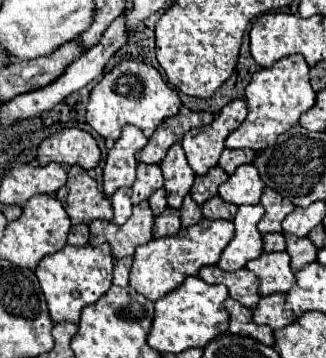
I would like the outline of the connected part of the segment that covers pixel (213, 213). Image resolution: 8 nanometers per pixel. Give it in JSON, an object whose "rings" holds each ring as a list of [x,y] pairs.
{"rings":[[[213,197],[211,201],[203,203],[203,217],[205,219],[227,219],[233,221],[237,215],[237,205],[225,203],[221,197]]]}

